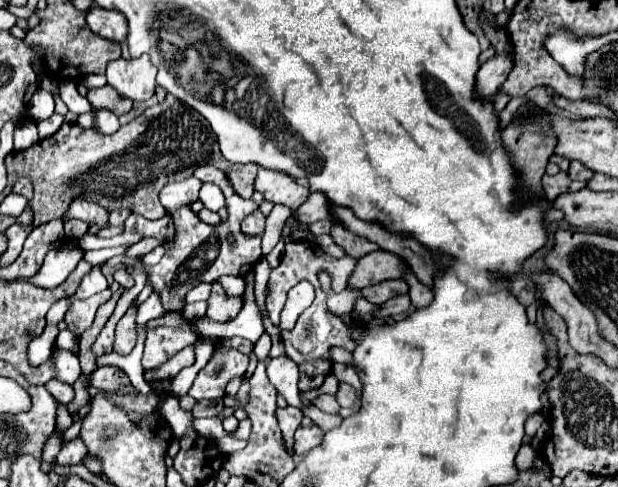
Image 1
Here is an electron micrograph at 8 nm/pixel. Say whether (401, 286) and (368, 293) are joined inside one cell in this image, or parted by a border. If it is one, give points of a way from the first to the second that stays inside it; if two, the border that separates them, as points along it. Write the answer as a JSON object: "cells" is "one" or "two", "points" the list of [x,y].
{"cells":"one","points":[[384,287]]}

